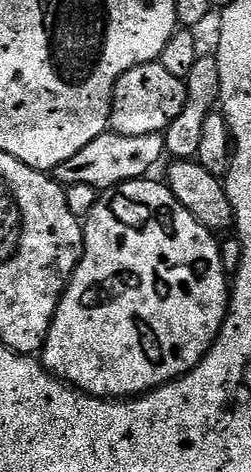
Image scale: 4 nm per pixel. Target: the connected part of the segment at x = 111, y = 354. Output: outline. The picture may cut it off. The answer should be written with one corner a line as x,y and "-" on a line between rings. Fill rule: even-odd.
154,177
133,179
127,183
121,183
110,187
107,191
97,196
94,208
90,216
84,219
84,234
82,236
82,260
78,263
66,292
58,303
54,314
54,320
50,326
50,332
40,352
40,362
55,379
61,379
63,383
79,390
83,395
92,395
96,399
113,399
125,401
131,397
145,395
147,391
154,391
173,379
179,379
186,375
209,353
210,347
218,339
219,333
226,320
226,313
230,309
231,284
228,282
224,265
221,264
221,249
215,232
210,231
184,205
176,201
169,186
165,182
157,183

